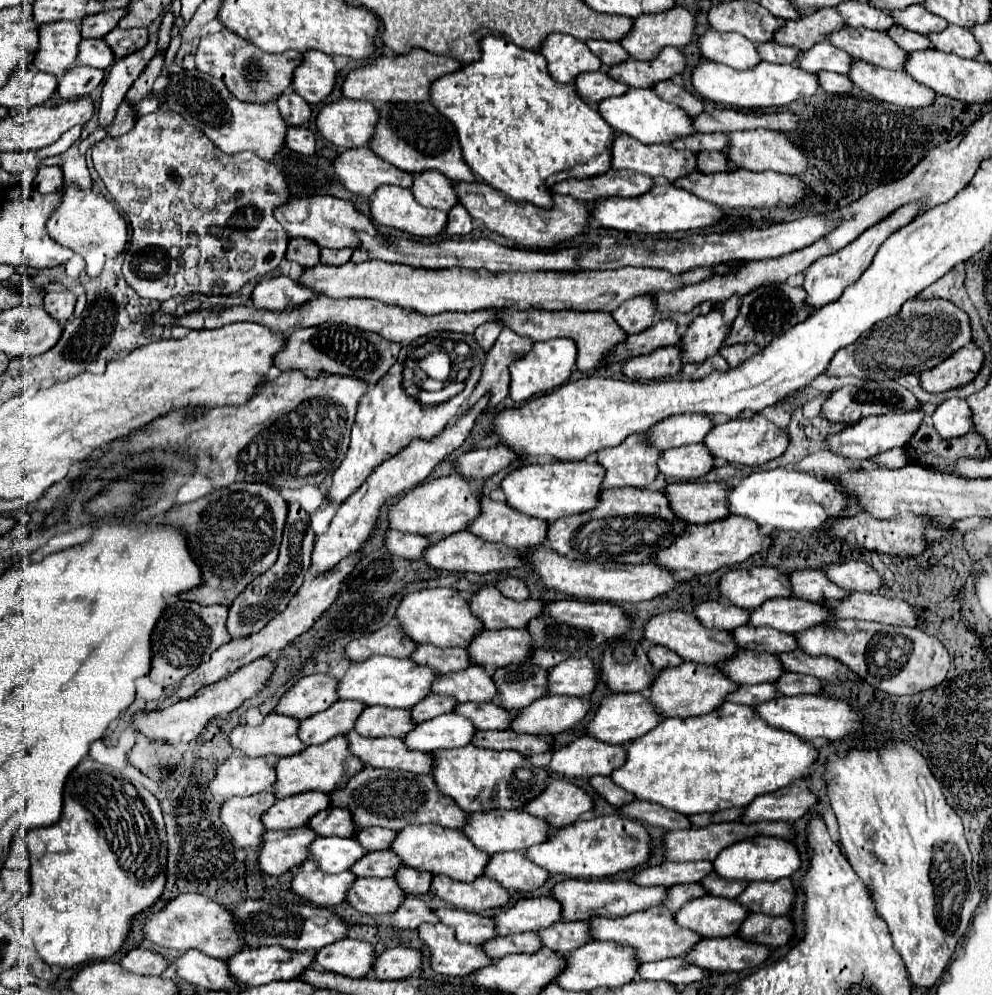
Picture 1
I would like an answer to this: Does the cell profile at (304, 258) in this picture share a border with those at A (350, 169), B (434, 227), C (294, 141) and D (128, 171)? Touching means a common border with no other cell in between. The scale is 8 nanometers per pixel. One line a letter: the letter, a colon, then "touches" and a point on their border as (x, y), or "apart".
A: apart
B: apart
C: apart
D: touches (286, 247)

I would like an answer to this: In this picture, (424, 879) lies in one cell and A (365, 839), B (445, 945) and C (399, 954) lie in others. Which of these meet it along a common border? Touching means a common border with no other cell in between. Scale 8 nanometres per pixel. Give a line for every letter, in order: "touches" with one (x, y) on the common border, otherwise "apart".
A: apart
B: apart
C: apart

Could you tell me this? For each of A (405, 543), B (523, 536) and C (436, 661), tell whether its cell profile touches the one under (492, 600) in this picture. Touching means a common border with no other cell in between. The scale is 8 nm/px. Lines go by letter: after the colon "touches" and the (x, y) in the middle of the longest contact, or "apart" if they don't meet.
A: apart
B: apart
C: apart

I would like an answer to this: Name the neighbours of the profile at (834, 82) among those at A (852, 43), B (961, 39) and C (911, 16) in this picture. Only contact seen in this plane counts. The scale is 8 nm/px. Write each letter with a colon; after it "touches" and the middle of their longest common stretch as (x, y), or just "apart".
A: apart
B: apart
C: apart

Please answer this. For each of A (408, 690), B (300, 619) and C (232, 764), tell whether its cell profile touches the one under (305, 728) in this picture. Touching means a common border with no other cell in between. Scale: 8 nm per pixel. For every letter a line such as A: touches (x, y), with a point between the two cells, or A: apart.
A: touches (349, 699)
B: apart
C: apart

